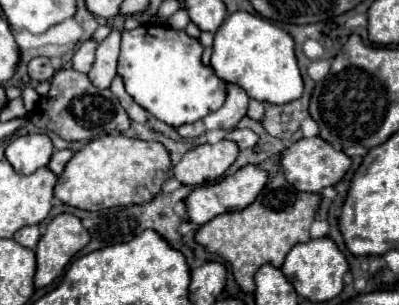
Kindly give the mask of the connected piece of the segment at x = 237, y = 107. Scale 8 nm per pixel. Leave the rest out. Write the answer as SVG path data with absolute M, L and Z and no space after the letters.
M228 83L226 85L226 101L218 111L206 115L204 119L200 119L192 125L180 125L176 131L180 137L200 137L200 135L204 135L204 131L214 131L214 129L230 131L246 115L248 101L250 99L242 87Z

